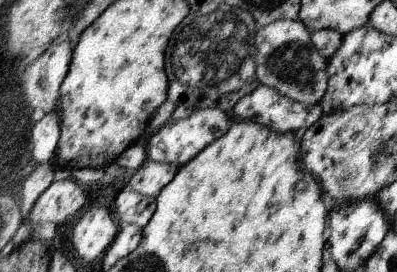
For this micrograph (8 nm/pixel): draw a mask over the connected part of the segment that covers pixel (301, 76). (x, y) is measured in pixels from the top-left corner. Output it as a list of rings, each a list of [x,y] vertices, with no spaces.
[[[298,19],[274,21],[259,30],[256,46],[259,52],[256,66],[260,84],[272,87],[305,105],[314,105],[322,100],[330,84],[330,62],[319,53],[312,40],[312,32],[305,23]]]

